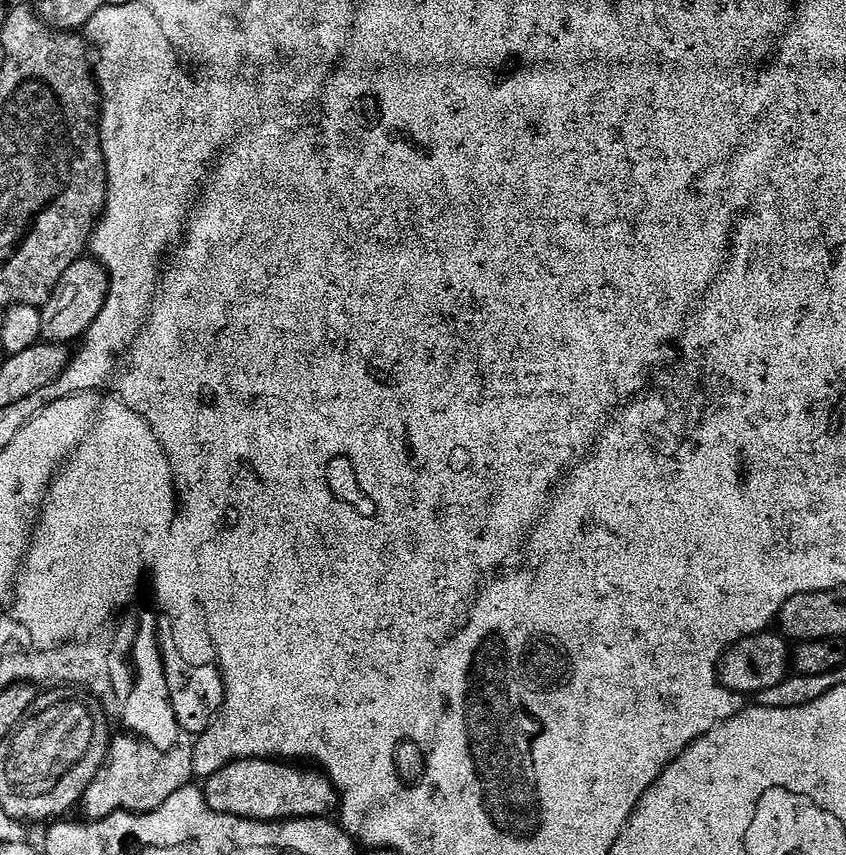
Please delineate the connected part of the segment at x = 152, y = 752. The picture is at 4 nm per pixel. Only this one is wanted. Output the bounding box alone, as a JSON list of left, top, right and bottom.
[88,735,182,820]

